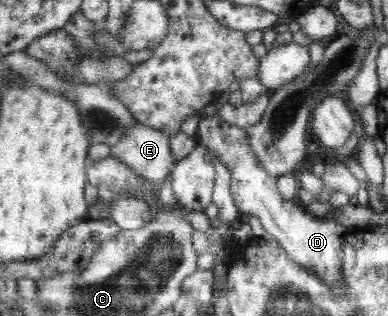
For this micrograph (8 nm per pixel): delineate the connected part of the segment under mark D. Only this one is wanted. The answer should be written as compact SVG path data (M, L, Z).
M221 116L202 118L199 121L195 138L199 145L205 146L208 149L208 152L216 154L220 160L220 164L230 171L232 197L239 211L258 217L264 229L272 235L272 239L279 242L287 251L287 256L291 257L298 265L311 271L312 274L318 276L320 280L324 280L324 282L326 282L328 286L332 286L332 288L334 286L341 286L341 279L343 278L341 247L343 246L344 237L352 232L352 230L337 221L320 219L313 216L306 212L304 208L298 206L298 204L294 204L292 200L284 199L284 196L277 188L277 177L268 175L268 172L266 172L266 169L260 164L257 156L253 154L253 150L249 145L248 136L246 136L243 128L230 125L230 123L224 121Z

